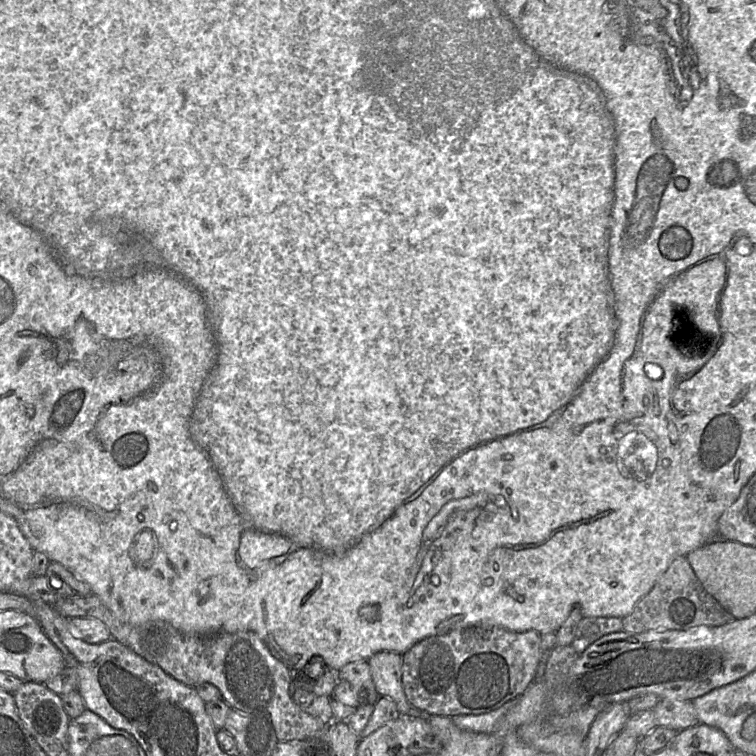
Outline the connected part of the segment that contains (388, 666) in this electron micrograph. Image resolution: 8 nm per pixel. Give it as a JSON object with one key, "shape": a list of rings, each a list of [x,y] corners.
{"shape":[[[381,651],[368,660],[372,680],[380,696],[392,699],[401,715],[426,719],[429,713],[413,707],[407,700],[402,683],[402,655]]]}

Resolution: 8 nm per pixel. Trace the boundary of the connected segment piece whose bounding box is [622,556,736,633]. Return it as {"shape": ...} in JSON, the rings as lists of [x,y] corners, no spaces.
{"shape":[[[686,556],[677,557],[659,578],[654,587],[634,607],[632,612],[622,619],[623,631],[643,633],[647,631],[686,630],[697,626],[722,626],[736,618],[725,610],[719,602],[703,587],[694,573]]]}

